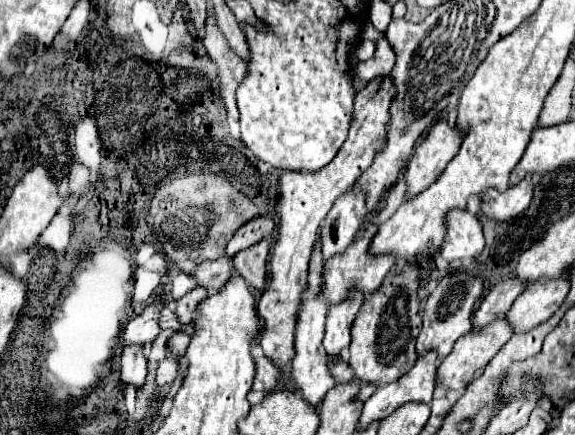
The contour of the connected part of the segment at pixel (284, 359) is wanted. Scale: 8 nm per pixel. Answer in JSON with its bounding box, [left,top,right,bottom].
[257,77,395,367]

